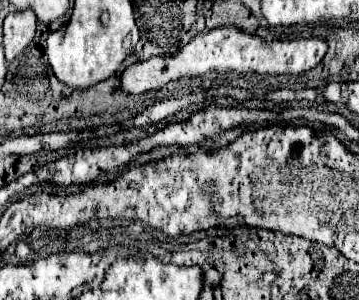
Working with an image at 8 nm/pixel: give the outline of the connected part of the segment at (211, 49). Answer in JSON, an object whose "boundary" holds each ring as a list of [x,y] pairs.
{"boundary":[[[217,27],[209,33],[197,35],[187,47],[171,57],[153,57],[149,61],[127,67],[121,75],[121,91],[131,97],[161,91],[177,79],[195,79],[207,71],[255,73],[255,75],[303,75],[313,69],[325,55],[327,43],[323,39],[295,39],[295,41],[265,41],[255,35],[243,33],[237,27]]]}

